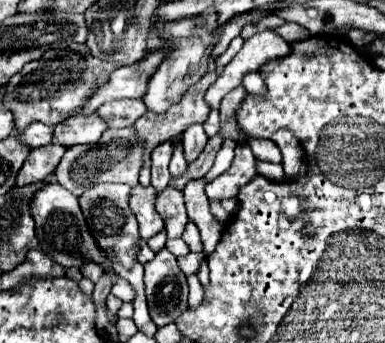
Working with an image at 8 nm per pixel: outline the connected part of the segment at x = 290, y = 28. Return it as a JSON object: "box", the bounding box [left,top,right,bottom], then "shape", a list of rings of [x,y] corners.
{"box":[277,23,309,43],"shape":[[[283,23],[281,27],[277,27],[277,31],[279,31],[279,35],[281,35],[287,43],[293,43],[293,41],[299,41],[299,39],[309,37],[309,31],[305,31],[305,27],[295,25],[295,23]]]}

